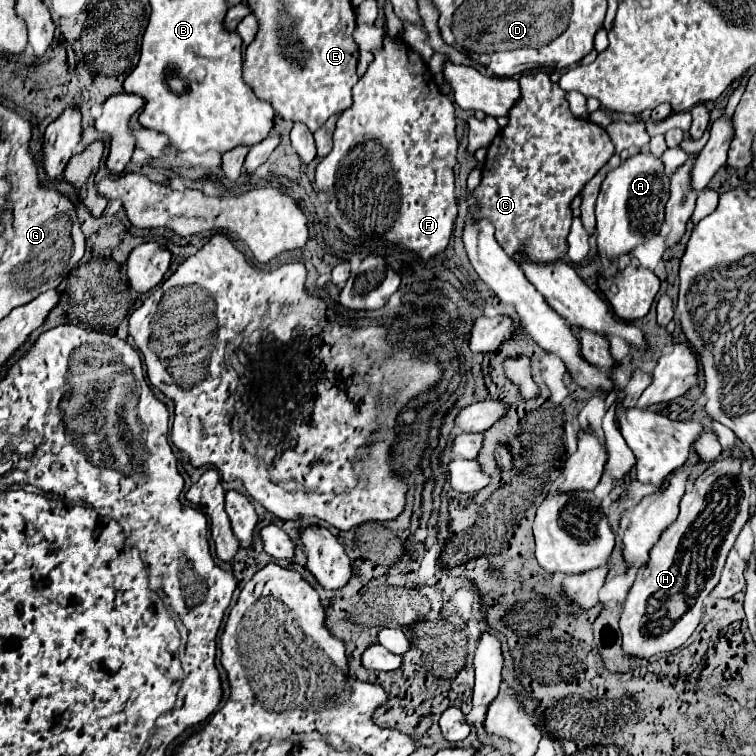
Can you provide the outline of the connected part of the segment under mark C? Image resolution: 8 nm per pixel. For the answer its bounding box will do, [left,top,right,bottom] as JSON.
[472,71,614,263]

